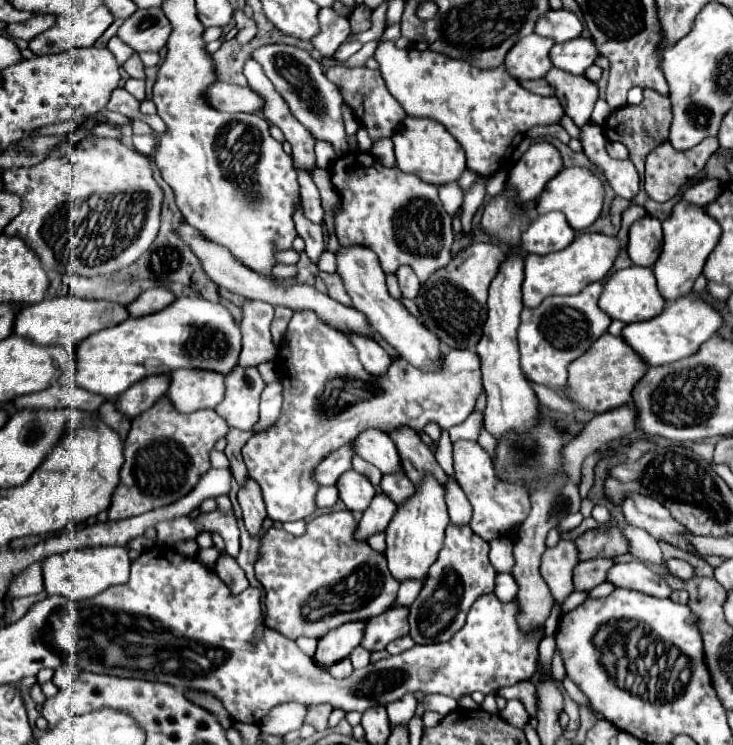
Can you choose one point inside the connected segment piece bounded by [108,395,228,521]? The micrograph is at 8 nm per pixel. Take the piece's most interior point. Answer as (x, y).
(166, 452)

